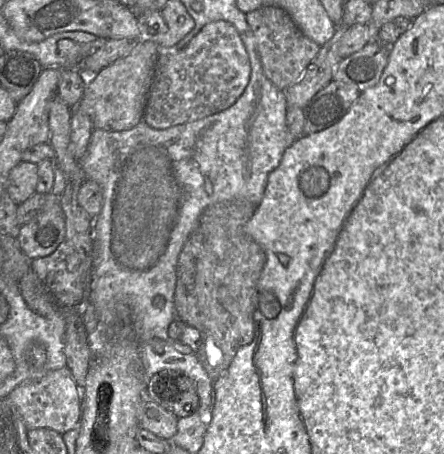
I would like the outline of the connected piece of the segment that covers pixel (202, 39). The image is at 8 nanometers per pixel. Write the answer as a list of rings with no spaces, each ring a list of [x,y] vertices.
[[[223,20],[211,22],[181,51],[158,55],[142,120],[152,128],[166,129],[224,111],[243,94],[250,71],[236,28]]]

